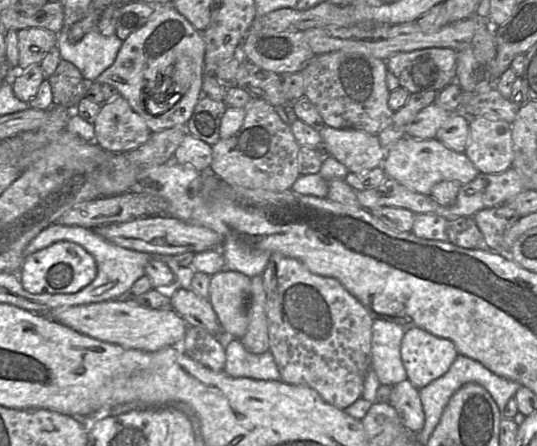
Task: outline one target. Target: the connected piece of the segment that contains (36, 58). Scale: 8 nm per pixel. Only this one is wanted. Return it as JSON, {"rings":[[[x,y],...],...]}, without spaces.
{"rings":[[[33,27],[17,31],[19,62],[18,72],[40,64],[46,53],[57,47],[58,34],[47,29]]]}

